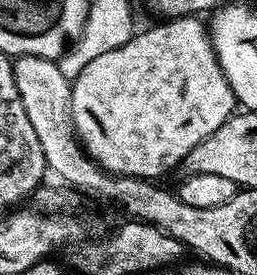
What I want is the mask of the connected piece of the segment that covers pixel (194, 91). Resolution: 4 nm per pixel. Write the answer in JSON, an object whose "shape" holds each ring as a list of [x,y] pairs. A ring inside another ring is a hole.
{"shape":[[[191,16],[188,18],[172,18],[163,21],[162,26],[150,26],[147,30],[139,29],[134,37],[128,40],[128,44],[120,44],[120,48],[112,48],[112,52],[104,52],[96,56],[96,60],[91,60],[72,80],[70,87],[70,118],[74,122],[74,133],[78,135],[78,141],[82,143],[82,149],[94,159],[98,165],[102,166],[109,174],[123,174],[129,178],[149,178],[151,180],[161,179],[161,174],[169,172],[173,166],[177,167],[220,124],[224,124],[236,110],[236,99],[224,72],[218,63],[218,57],[214,51],[214,45],[210,43],[210,32],[207,23],[201,17]]]}

